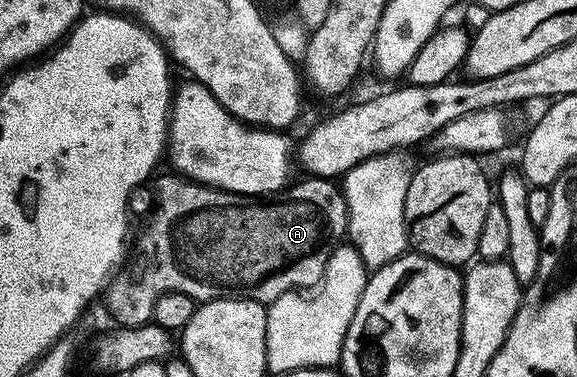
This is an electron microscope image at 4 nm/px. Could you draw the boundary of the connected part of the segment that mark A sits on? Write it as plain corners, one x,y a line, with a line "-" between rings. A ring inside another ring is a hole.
306,178
303,184
297,184
269,198
242,196
242,202
234,206
212,204
184,212
176,218
151,219
149,224
154,228
156,240
148,242
156,242
156,246
145,249
144,262
139,266
134,282
126,284
118,280
107,291
108,308
116,324
142,328
153,323
156,306
167,294
184,294
200,304
237,298
269,306
290,292
313,289
326,275
330,256
347,239
350,207
346,205
343,189
333,179
-
160,246
170,248
172,253
165,254
160,251

